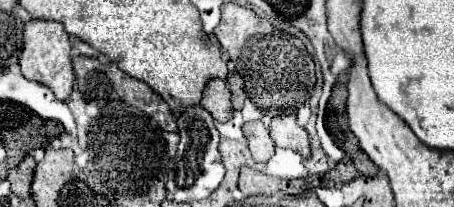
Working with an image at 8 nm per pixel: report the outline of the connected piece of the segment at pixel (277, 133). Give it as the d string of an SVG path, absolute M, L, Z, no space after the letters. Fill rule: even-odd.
M293 114L275 116L269 130L271 130L271 138L273 138L275 146L291 148L291 150L299 152L303 158L309 158L309 136L307 136L305 128L301 128L297 124L297 118Z

